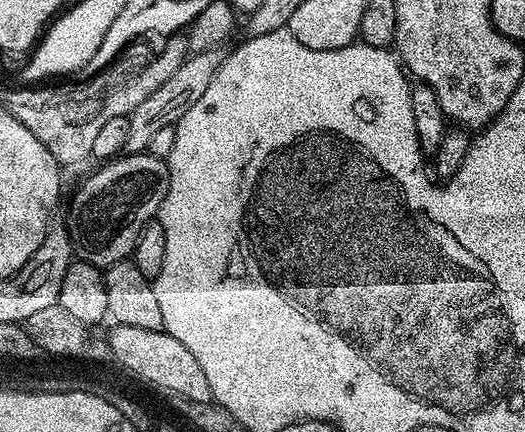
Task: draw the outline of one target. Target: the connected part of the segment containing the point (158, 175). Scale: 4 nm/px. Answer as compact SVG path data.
M123 154L98 166L71 198L70 213L64 217L75 257L103 270L127 259L142 227L157 217L158 207L168 194L169 181L170 165L161 156Z

